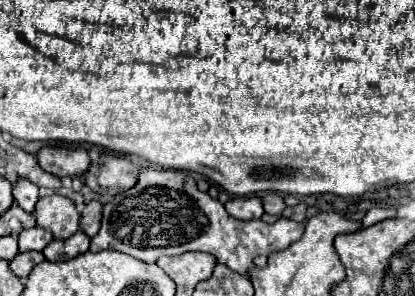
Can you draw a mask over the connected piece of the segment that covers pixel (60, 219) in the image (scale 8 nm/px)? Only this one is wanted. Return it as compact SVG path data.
M59 194L39 198L35 218L41 228L51 230L59 240L67 240L67 236L73 236L79 230L79 212L75 210L75 204Z

